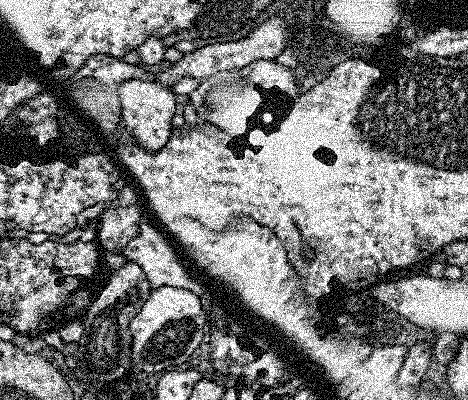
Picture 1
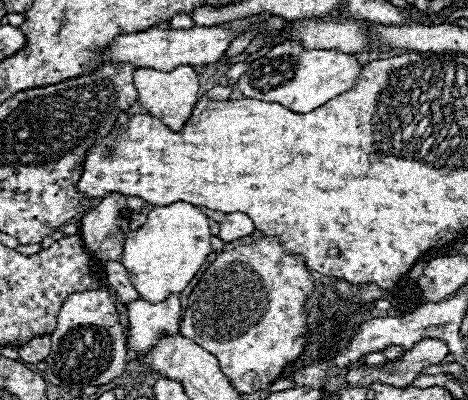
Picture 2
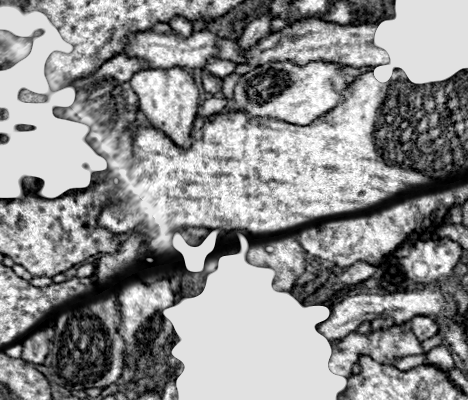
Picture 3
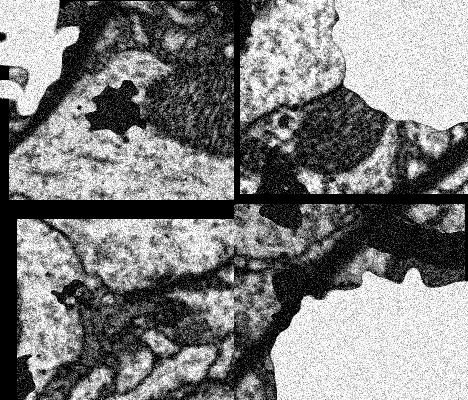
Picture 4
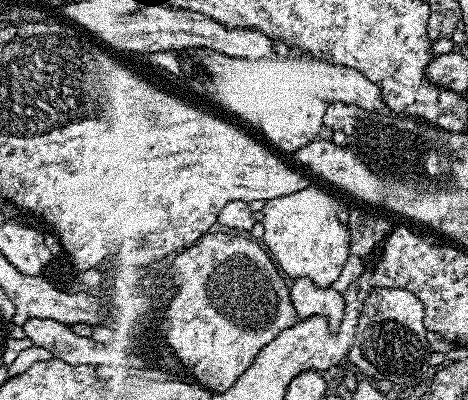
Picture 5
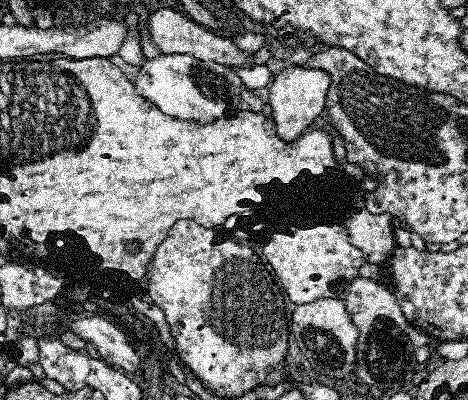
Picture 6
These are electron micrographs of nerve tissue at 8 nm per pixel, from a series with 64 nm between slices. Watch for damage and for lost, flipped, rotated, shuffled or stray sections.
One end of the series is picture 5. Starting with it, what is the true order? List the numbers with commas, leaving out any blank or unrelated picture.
5, 2, 3, 6, 1, 4

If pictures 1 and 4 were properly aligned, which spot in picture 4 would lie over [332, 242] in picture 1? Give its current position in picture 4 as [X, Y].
[127, 246]

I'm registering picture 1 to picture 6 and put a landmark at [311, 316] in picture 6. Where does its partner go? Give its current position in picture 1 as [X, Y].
[186, 304]

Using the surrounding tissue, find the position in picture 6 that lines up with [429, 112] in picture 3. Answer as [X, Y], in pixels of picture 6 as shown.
[41, 98]

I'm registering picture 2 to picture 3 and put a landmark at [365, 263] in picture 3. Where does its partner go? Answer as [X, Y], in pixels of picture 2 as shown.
[376, 284]

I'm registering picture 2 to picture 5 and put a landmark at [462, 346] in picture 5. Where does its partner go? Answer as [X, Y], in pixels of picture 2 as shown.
[14, 354]

